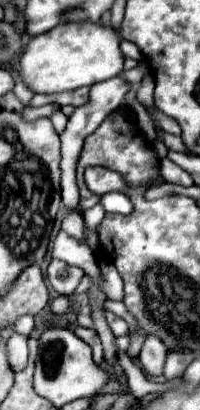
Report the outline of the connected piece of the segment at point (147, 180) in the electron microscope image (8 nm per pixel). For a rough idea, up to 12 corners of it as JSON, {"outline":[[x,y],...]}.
{"outline":[[112,111],[84,139],[80,207],[100,201],[84,169],[102,165],[132,187],[158,185],[158,155],[132,113]]}

